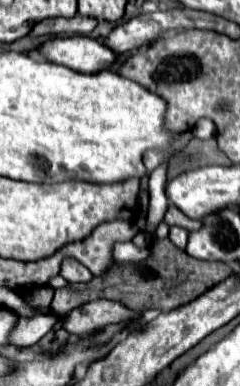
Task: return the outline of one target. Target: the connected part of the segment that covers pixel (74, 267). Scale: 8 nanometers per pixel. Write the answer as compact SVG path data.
M63 259L61 275L71 283L85 283L85 281L89 281L93 277L91 271L85 265L81 265L79 261L75 261L75 259Z

